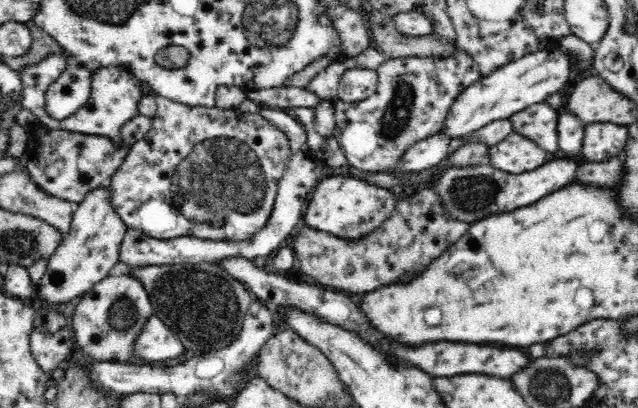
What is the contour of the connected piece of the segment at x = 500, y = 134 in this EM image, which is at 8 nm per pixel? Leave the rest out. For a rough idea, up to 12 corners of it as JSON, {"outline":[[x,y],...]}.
{"outline":[[511,120],[491,121],[481,129],[453,138],[447,157],[461,146],[491,147],[513,133]]}

